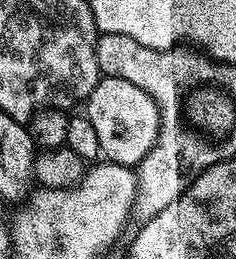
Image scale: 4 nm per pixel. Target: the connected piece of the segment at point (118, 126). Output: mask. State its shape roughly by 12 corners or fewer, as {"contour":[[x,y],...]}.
{"contour":[[133,81],[86,96],[104,160],[134,168],[159,136],[159,110]]}

